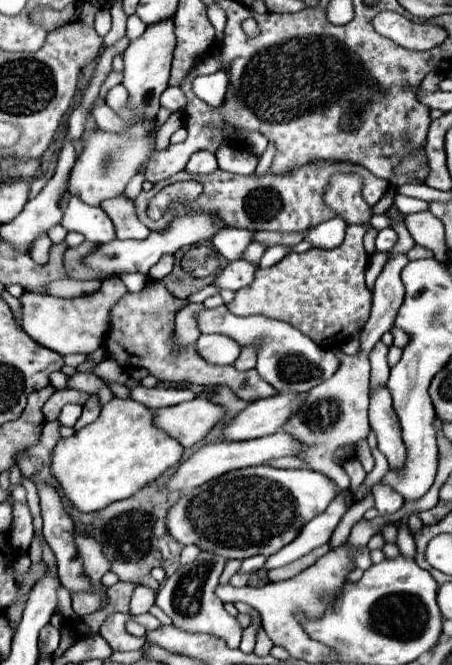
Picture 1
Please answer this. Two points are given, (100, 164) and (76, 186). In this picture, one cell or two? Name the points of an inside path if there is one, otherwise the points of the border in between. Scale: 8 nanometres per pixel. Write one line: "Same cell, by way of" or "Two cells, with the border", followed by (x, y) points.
Same cell, by way of (87, 174)

